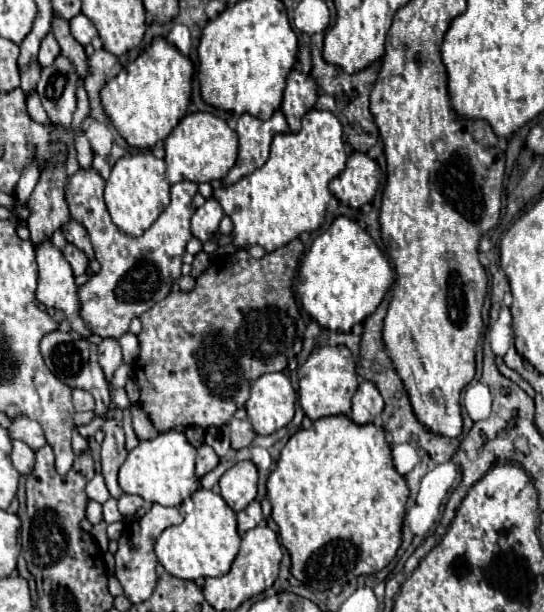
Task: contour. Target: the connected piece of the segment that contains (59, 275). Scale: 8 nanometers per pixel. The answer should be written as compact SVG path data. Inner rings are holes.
M44 242L36 250L38 262L38 290L36 298L46 308L54 308L64 312L72 330L82 336L90 336L90 330L80 318L80 300L78 286L74 282L74 274L70 264L64 260L62 252L52 246L52 242Z

